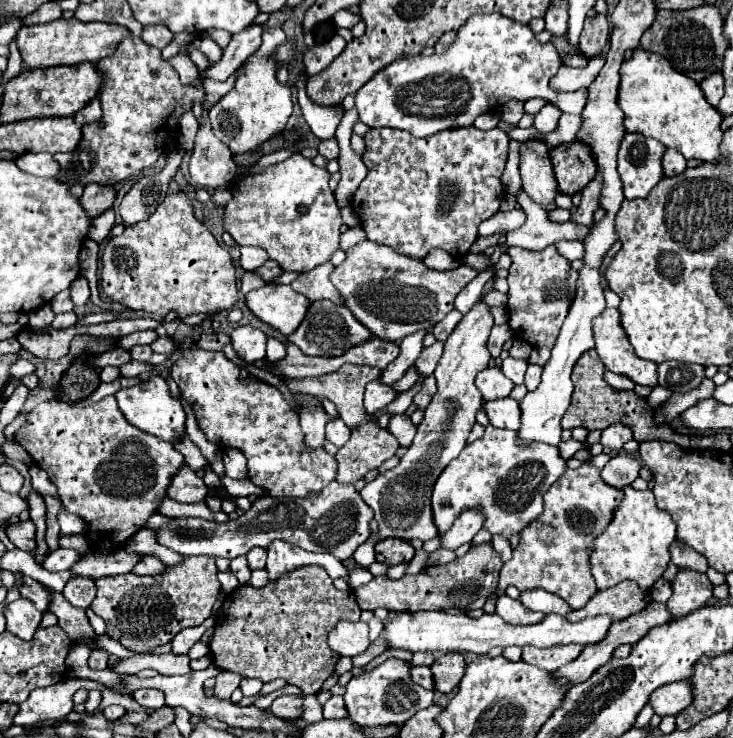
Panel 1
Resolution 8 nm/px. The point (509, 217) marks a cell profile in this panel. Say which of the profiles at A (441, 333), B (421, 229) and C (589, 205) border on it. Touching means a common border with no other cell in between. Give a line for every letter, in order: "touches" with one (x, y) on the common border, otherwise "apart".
A: apart
B: touches (484, 220)
C: apart

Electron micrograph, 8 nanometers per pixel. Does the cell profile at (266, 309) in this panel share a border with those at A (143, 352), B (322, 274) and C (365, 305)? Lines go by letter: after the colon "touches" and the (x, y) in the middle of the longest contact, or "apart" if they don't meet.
A: apart
B: touches (300, 293)
C: apart

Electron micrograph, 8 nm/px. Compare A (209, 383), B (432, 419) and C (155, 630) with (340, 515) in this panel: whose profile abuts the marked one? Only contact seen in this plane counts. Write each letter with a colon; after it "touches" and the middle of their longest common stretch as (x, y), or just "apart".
A: touches (304, 496)
B: touches (367, 505)
C: touches (200, 554)

